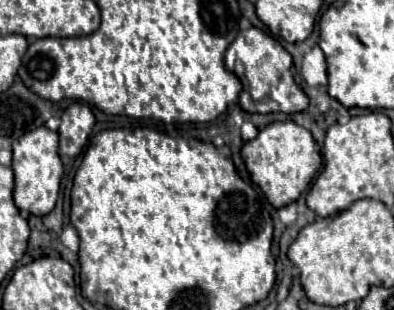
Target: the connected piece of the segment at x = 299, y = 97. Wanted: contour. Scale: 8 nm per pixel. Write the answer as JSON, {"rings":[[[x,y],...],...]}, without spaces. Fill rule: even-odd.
{"rings":[[[250,27],[240,31],[224,53],[224,65],[242,81],[240,107],[248,113],[296,113],[308,107],[306,93],[294,83],[290,53],[264,31]]]}

